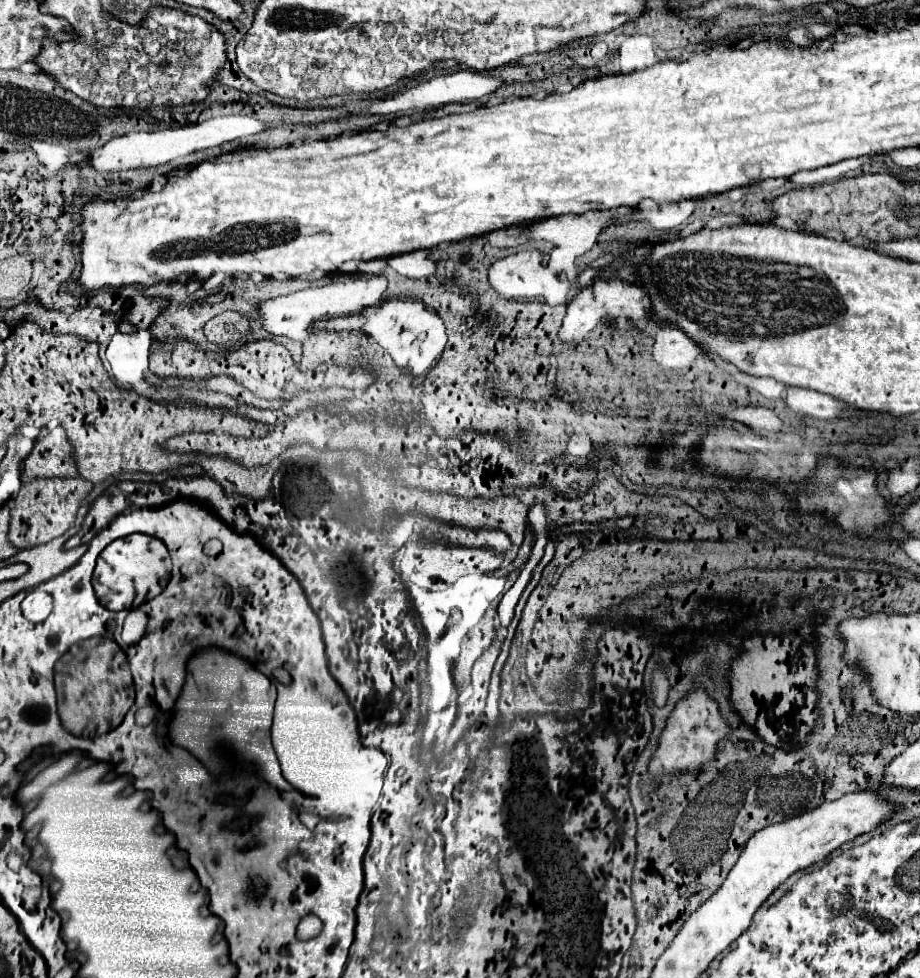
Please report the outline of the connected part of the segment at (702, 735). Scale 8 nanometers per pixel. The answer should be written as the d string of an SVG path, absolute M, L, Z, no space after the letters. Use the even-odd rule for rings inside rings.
M695 690L685 700L681 700L675 706L673 714L669 716L667 726L659 740L659 748L651 760L649 772L653 776L665 776L665 774L679 774L683 770L701 768L703 762L715 756L715 744L721 738L725 738L729 732L731 730L723 720L723 716L719 714L717 704L703 690Z

